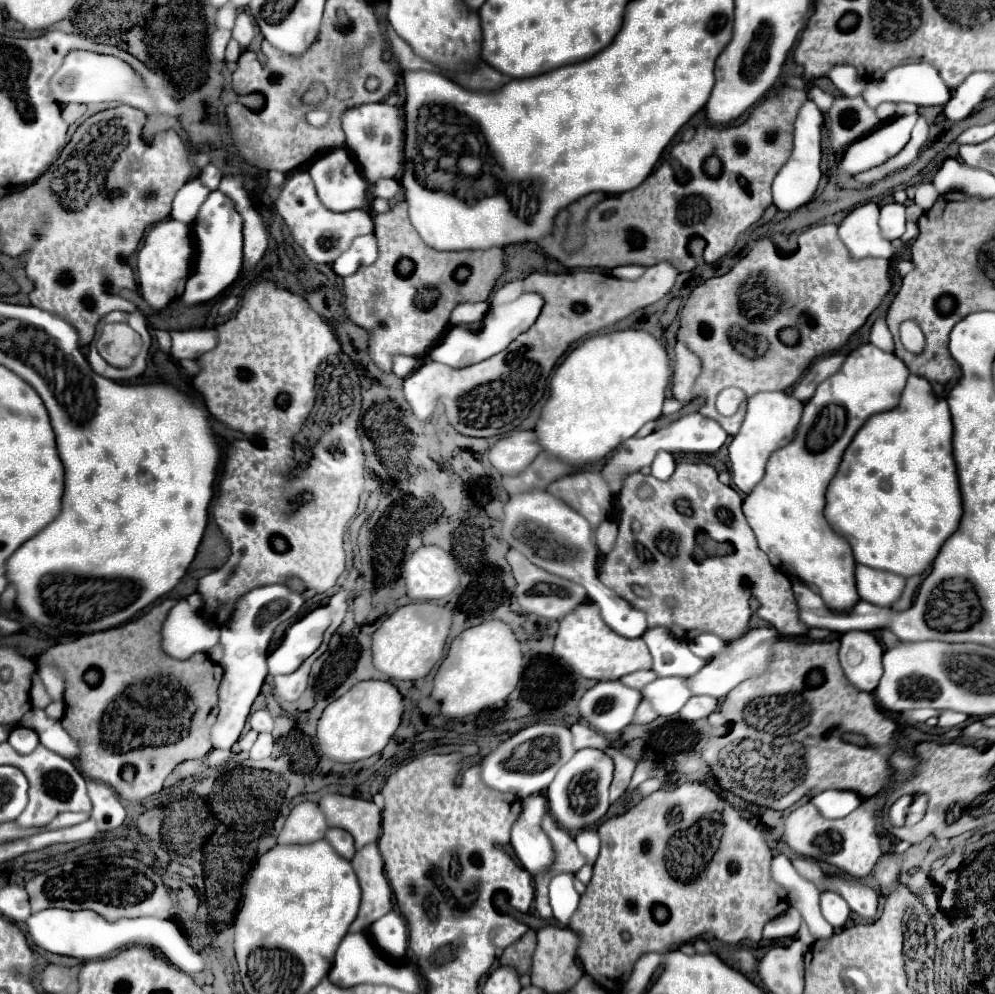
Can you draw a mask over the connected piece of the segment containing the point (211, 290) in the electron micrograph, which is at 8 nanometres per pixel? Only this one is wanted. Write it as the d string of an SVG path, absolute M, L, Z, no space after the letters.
M211 191L209 199L201 205L201 211L193 223L199 255L197 255L195 273L187 279L187 287L181 297L185 305L199 305L215 299L225 287L229 287L237 279L243 263L241 229L243 229L243 219L237 213L233 201L221 191Z

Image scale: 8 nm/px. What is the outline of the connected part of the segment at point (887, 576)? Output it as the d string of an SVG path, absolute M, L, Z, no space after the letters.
M857 565L857 591L863 601L879 607L891 607L905 589L905 577L891 571Z

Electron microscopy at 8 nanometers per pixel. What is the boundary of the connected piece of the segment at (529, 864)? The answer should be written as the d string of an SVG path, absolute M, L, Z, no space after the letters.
M531 795L523 799L523 813L511 831L511 845L531 875L543 875L555 863L551 839L541 827L545 813L547 799L543 795Z

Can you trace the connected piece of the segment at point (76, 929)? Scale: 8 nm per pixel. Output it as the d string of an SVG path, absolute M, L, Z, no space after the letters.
M45 909L41 913L33 913L27 919L29 935L31 939L43 947L49 953L57 955L69 955L79 961L95 961L107 957L111 951L121 949L121 947L131 947L131 945L141 945L141 947L155 947L159 949L169 961L173 961L175 967L181 971L193 975L205 969L205 959L189 945L189 939L183 935L179 925L170 911L165 911L161 917L155 915L145 915L145 917L121 917L113 923L105 921L101 915L93 911L69 911L69 909Z

